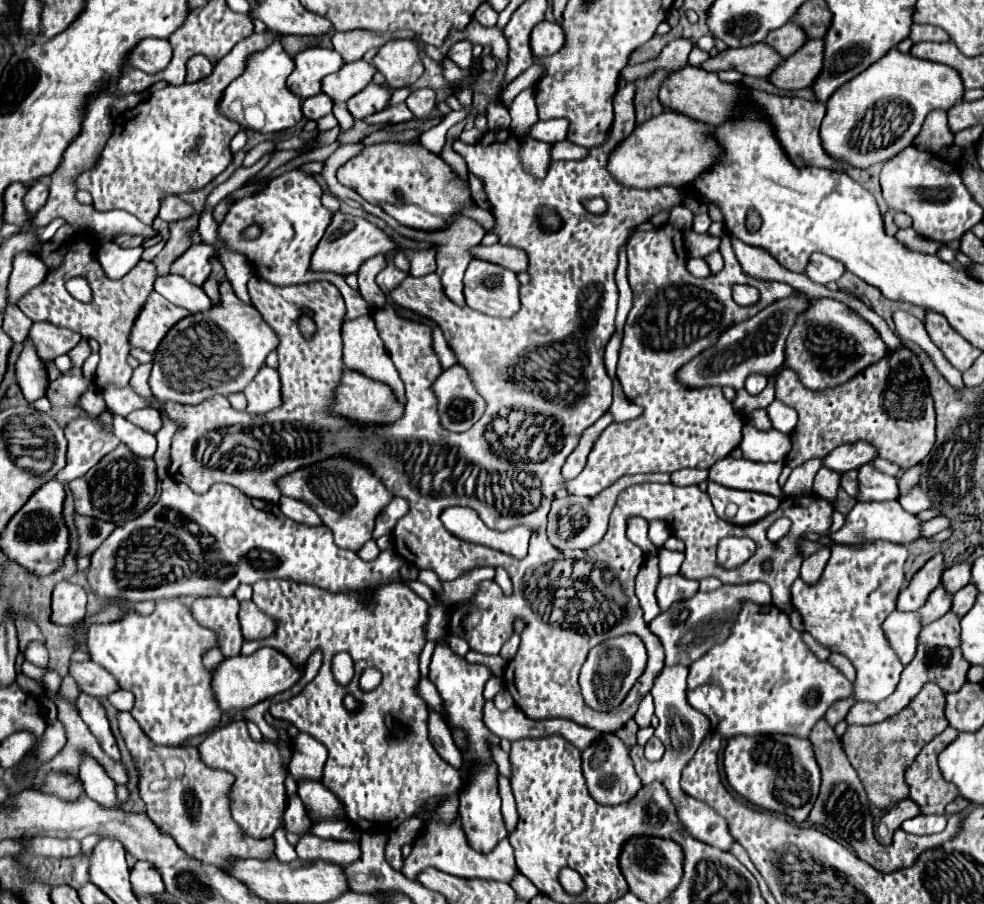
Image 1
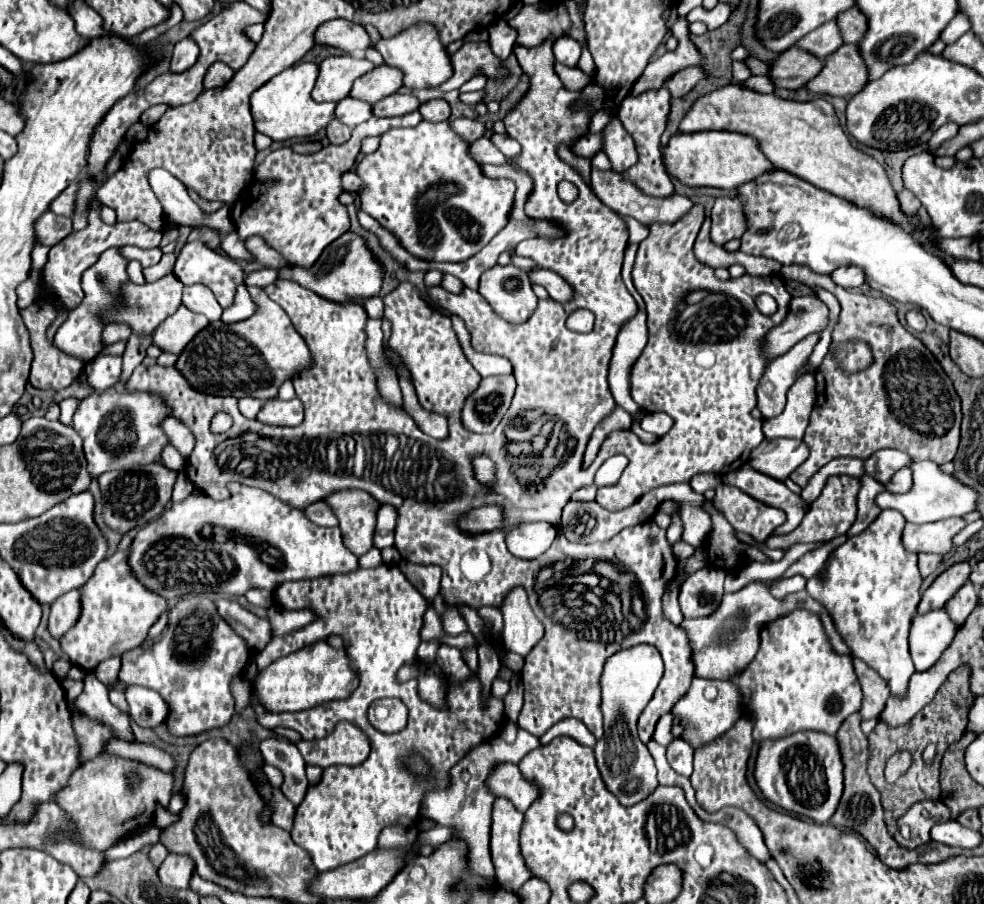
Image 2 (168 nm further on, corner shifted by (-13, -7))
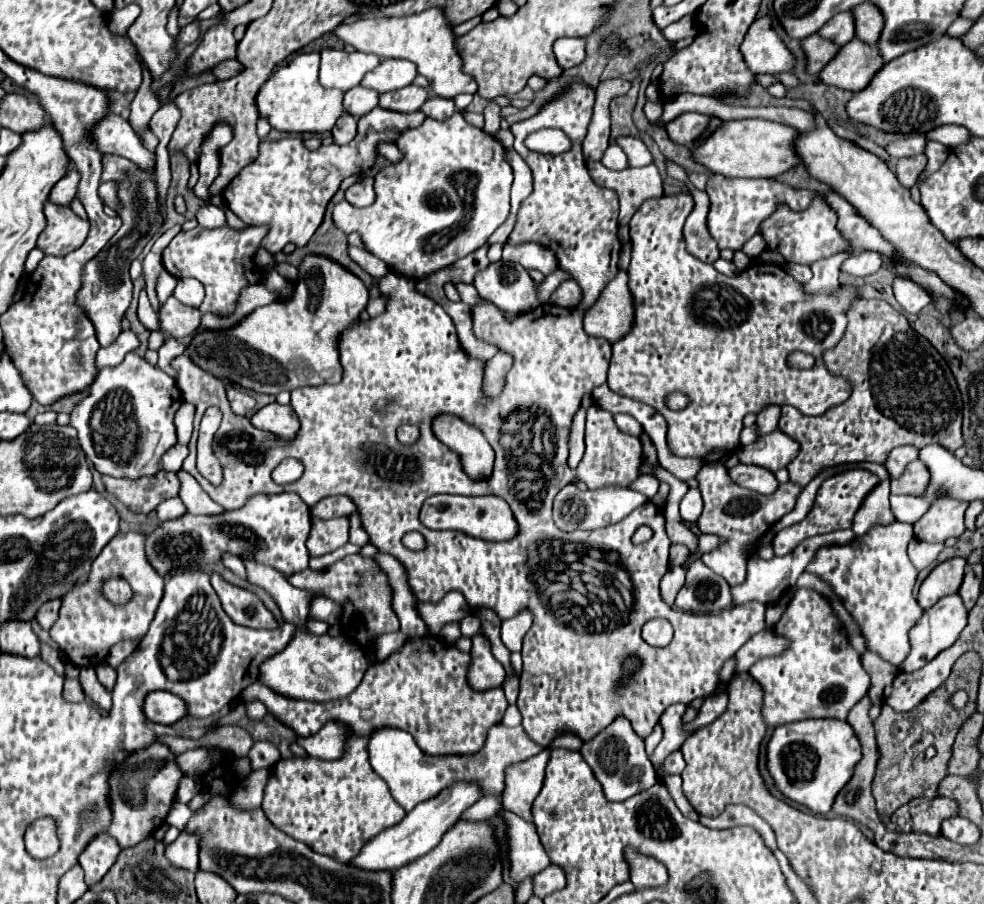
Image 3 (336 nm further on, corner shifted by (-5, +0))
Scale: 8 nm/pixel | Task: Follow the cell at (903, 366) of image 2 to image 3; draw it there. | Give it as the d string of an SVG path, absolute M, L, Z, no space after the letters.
M854 299L846 311L846 317L848 327L844 337L836 347L826 349L822 359L832 375L850 381L852 395L842 405L834 405L826 413L816 417L808 417L798 409L792 409L790 405L782 407L778 429L794 437L802 445L798 457L786 467L790 473L790 481L796 485L806 487L822 467L860 461L882 463L884 457L898 445L912 445L916 449L922 449L936 443L948 451L956 451L958 447L962 447L962 397L952 377L952 371L948 369L940 353L924 337L918 339L918 333L908 325L906 317L882 299Z

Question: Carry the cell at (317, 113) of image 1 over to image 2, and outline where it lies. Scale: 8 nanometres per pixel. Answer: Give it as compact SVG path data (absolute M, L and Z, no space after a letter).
M346 98L346 100L340 100L338 106L336 106L336 118L354 128L356 124L362 124L366 120L372 118L372 106L368 102L360 102L356 98Z

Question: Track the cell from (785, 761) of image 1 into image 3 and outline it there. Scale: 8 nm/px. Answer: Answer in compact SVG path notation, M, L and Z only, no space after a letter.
M804 719L780 725L774 729L766 747L766 769L776 789L816 815L826 815L830 811L834 797L852 777L858 759L860 743L852 727L838 719Z

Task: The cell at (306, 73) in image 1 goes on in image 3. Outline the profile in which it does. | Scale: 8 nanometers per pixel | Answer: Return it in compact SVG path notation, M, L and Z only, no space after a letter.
M322 49L320 57L320 85L340 91L356 87L364 73L372 71L380 63L380 57L372 53L346 53L344 49Z

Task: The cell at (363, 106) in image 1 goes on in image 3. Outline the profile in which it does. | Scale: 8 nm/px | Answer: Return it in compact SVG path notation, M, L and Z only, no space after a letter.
M406 85L402 89L388 91L388 93L380 95L378 105L382 109L390 109L390 111L412 113L412 111L418 111L426 99L428 99L428 91L426 89L416 87L416 85Z

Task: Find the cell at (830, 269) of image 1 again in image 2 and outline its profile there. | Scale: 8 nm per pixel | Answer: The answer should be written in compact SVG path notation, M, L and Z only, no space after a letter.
M842 266L838 270L834 270L832 280L844 288L860 288L866 280L864 280L864 270L856 268L856 266Z

